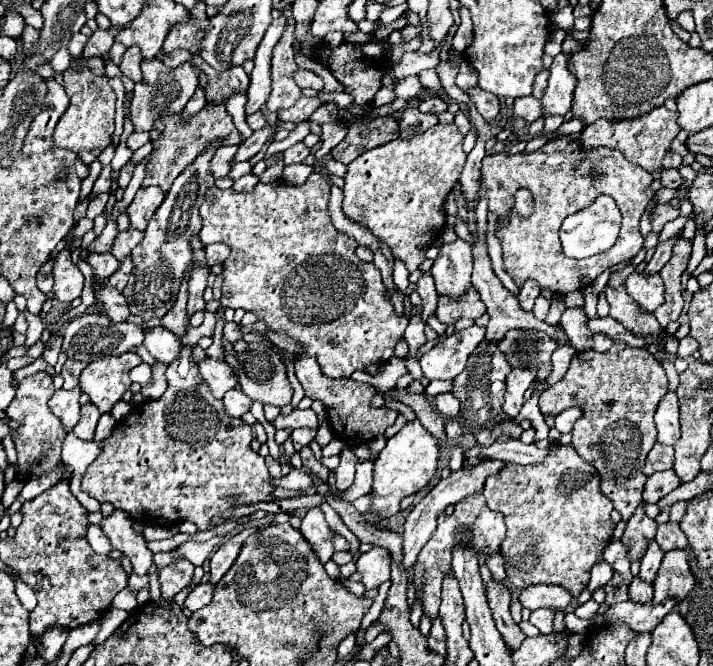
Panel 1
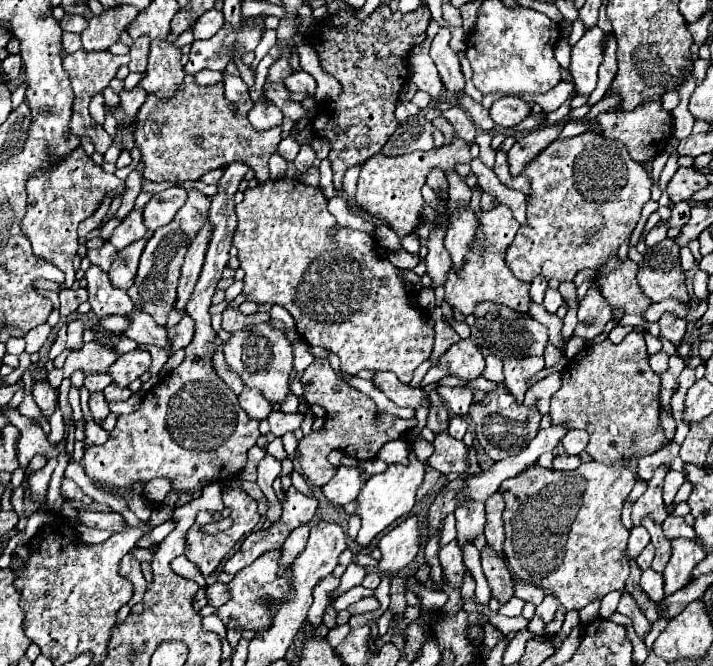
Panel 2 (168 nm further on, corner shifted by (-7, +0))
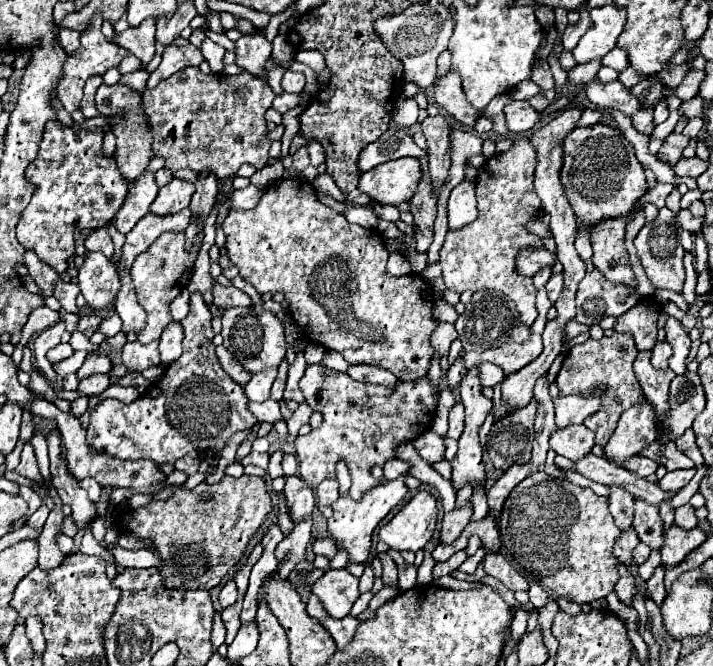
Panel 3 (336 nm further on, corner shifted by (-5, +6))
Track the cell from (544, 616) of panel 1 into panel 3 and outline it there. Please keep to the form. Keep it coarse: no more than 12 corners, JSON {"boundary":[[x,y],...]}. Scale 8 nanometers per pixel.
{"boundary":[[531,583],[527,593],[535,609],[541,609],[549,593],[537,583]]}

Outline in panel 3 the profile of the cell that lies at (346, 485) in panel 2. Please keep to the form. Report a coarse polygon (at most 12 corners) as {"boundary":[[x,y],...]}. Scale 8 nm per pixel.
{"boundary":[[337,479],[317,485],[317,507],[331,517],[333,501],[339,499]]}

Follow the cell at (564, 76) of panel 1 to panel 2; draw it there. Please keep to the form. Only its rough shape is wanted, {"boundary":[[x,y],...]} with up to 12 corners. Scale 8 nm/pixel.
{"boundary":[[595,25],[571,49],[575,93],[597,85],[603,31]]}

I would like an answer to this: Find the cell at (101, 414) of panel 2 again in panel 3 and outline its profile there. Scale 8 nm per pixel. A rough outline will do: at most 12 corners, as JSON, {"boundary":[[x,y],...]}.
{"boundary":[[91,375],[79,381],[77,391],[85,397],[103,393],[111,379]]}

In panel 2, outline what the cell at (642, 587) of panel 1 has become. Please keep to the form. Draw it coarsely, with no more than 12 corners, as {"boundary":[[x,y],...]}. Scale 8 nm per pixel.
{"boundary":[[653,569],[643,571],[641,587],[647,597],[659,603],[663,593],[663,575]]}

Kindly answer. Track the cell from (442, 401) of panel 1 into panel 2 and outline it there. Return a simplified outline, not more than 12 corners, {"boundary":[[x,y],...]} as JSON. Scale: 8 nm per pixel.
{"boundary":[[437,387],[451,415],[467,415],[473,391],[465,387]]}

